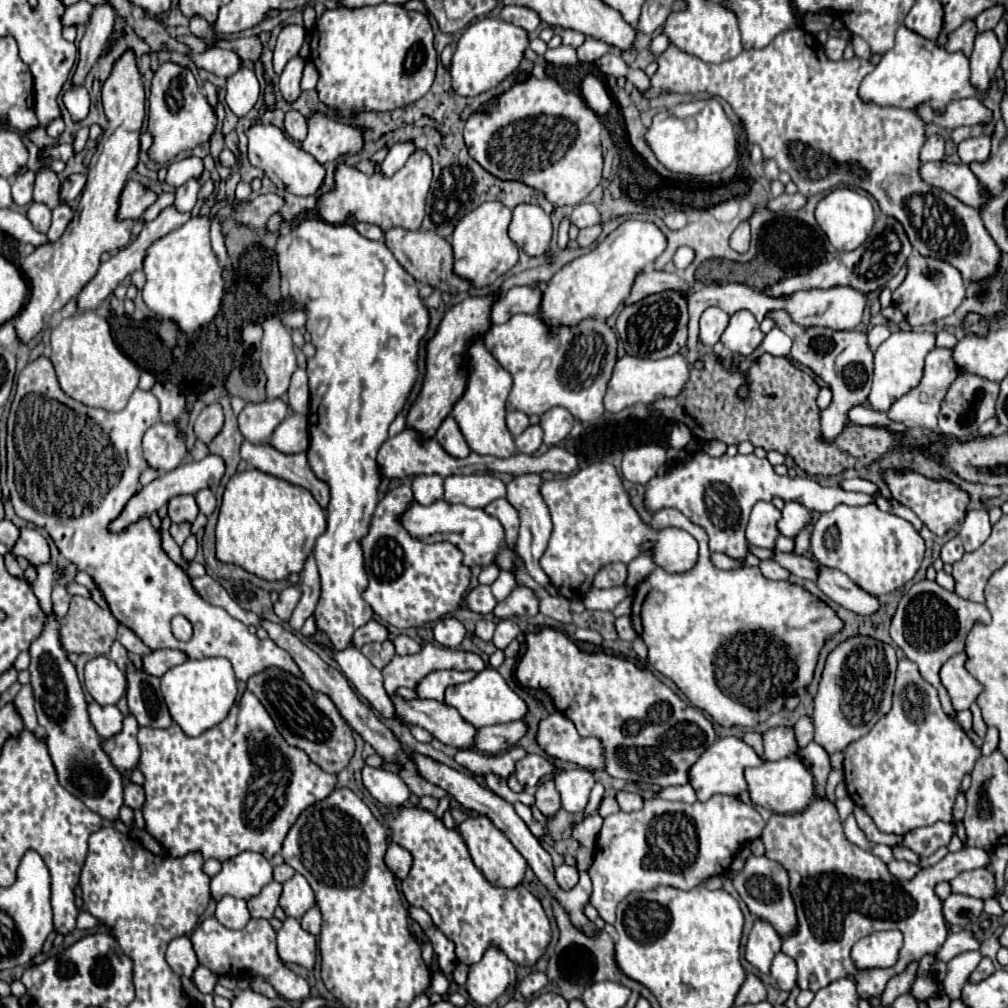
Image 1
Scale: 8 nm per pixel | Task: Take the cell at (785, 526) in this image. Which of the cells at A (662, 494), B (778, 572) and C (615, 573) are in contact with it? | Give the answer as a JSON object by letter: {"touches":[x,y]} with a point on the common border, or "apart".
{"A":{"touches":[799,501]},"B":"apart","C":"apart"}

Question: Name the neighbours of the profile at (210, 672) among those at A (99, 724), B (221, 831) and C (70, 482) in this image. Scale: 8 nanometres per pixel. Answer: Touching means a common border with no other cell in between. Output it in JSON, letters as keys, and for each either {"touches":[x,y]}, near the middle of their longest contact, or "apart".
{"A":"apart","B":{"touches":[207,729]},"C":{"touches":[222,657]}}

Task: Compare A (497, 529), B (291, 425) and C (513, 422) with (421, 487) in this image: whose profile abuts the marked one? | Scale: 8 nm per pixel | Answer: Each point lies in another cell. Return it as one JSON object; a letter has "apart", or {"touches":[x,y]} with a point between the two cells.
{"A":{"touches":[428,505]},"B":"apart","C":"apart"}

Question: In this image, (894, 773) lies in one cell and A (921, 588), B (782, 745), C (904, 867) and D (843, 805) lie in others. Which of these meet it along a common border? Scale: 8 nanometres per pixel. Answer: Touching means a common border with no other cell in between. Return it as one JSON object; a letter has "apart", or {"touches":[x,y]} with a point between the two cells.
{"A":{"touches":[930,685]},"B":"apart","C":"apart","D":{"touches":[852,800]}}

